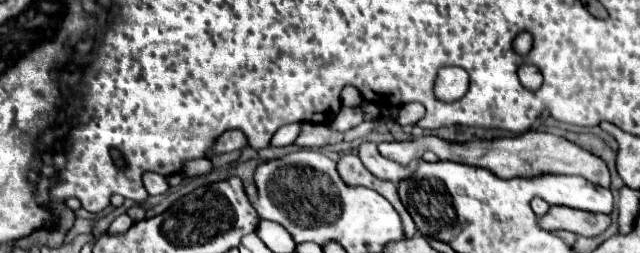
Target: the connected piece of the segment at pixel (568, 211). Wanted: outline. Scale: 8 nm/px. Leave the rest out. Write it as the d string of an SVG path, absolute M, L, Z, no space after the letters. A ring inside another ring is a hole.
M550 206L550 210L538 218L540 228L554 232L554 230L568 230L578 236L598 236L602 234L612 218L608 214L594 214L594 212L584 212L578 208L568 208L568 206Z

